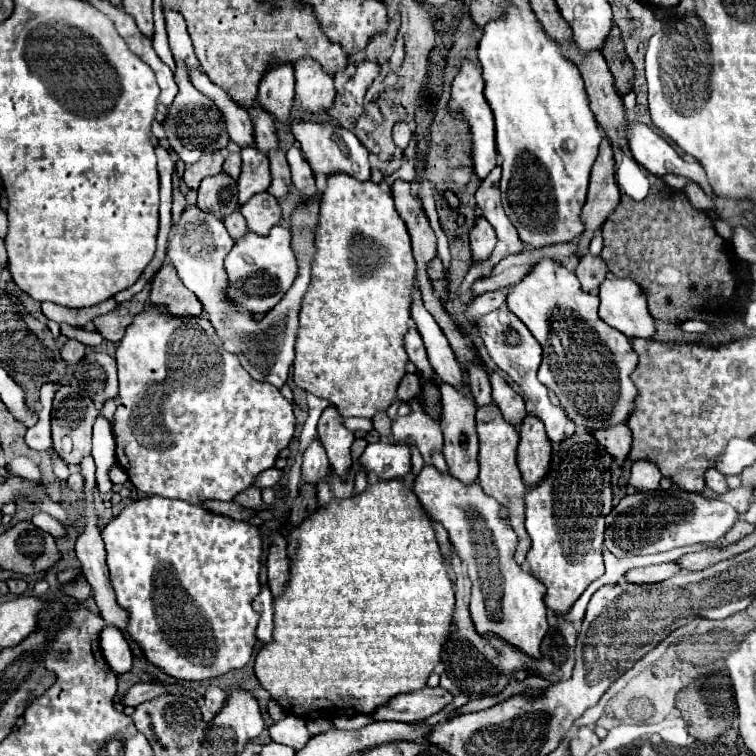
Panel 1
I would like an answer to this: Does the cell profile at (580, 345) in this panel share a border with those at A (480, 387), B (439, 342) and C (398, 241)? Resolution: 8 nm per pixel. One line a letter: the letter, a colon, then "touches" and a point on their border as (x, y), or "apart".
A: apart
B: apart
C: apart

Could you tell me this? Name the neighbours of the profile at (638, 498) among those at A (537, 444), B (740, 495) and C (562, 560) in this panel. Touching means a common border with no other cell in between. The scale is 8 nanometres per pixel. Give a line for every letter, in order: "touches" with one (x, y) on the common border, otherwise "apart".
A: apart
B: touches (731, 506)
C: touches (605, 525)

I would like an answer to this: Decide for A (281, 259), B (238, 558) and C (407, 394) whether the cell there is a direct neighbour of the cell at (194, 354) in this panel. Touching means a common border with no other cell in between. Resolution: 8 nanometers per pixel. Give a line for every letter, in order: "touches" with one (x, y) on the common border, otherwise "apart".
A: apart
B: touches (174, 498)
C: apart

